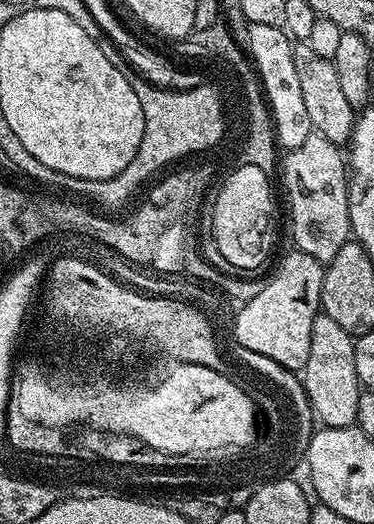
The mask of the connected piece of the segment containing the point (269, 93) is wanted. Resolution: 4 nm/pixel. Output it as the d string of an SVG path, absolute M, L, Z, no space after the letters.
M261 23L247 25L247 43L245 52L262 86L267 108L274 124L275 139L278 148L290 151L301 147L305 139L312 135L308 112L305 111L304 96L301 95L300 80L297 79L296 64L293 63L294 44L292 38L283 29L264 27Z

